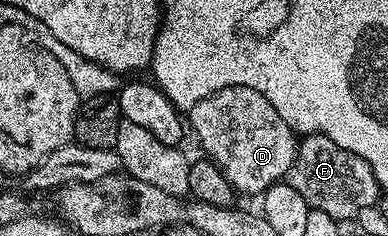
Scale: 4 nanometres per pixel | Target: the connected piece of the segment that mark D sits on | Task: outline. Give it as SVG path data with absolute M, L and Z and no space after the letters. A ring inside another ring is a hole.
M234 86L233 88L221 88L213 92L213 96L205 96L189 112L189 126L195 129L199 142L203 145L202 153L210 158L219 170L225 175L227 181L235 187L240 195L255 194L262 196L275 182L282 182L287 177L289 168L295 159L295 147L297 135L295 131L281 120L281 115L261 92L253 92L253 88Z

